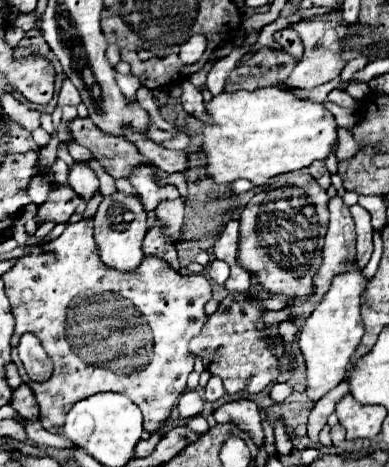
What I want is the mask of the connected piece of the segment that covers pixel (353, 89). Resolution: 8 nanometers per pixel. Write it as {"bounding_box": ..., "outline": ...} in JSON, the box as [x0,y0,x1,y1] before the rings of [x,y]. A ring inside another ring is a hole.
{"bounding_box":[346,82,370,100],"outline":[[[350,82],[348,88],[346,88],[346,92],[348,92],[352,98],[362,100],[366,94],[370,94],[370,86],[368,86],[366,82]]]}

